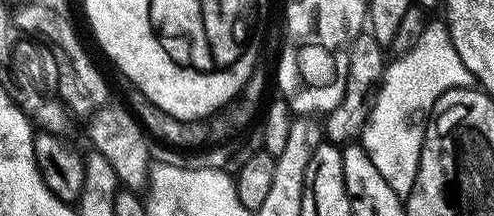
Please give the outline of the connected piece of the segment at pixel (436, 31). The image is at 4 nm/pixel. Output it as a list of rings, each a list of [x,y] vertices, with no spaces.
[[[431,20],[411,49],[395,56],[387,64],[360,138],[364,151],[368,151],[368,159],[372,159],[380,175],[384,175],[388,187],[404,199],[410,196],[416,183],[426,123],[436,99],[449,89],[468,89],[475,84],[468,67],[464,67],[460,55],[456,55],[456,47],[450,42],[449,28],[439,21]]]

